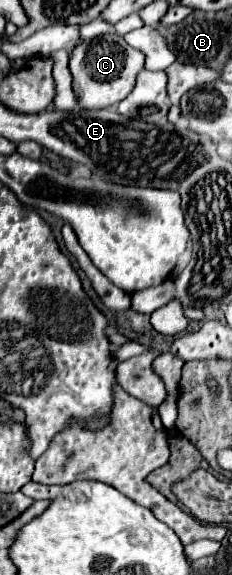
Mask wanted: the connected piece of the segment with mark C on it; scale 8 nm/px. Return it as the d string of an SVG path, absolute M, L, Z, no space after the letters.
M105 34L95 40L85 40L71 54L73 90L79 98L79 106L87 110L101 110L111 104L119 104L135 86L137 74L145 66L143 52L131 48L119 34Z

